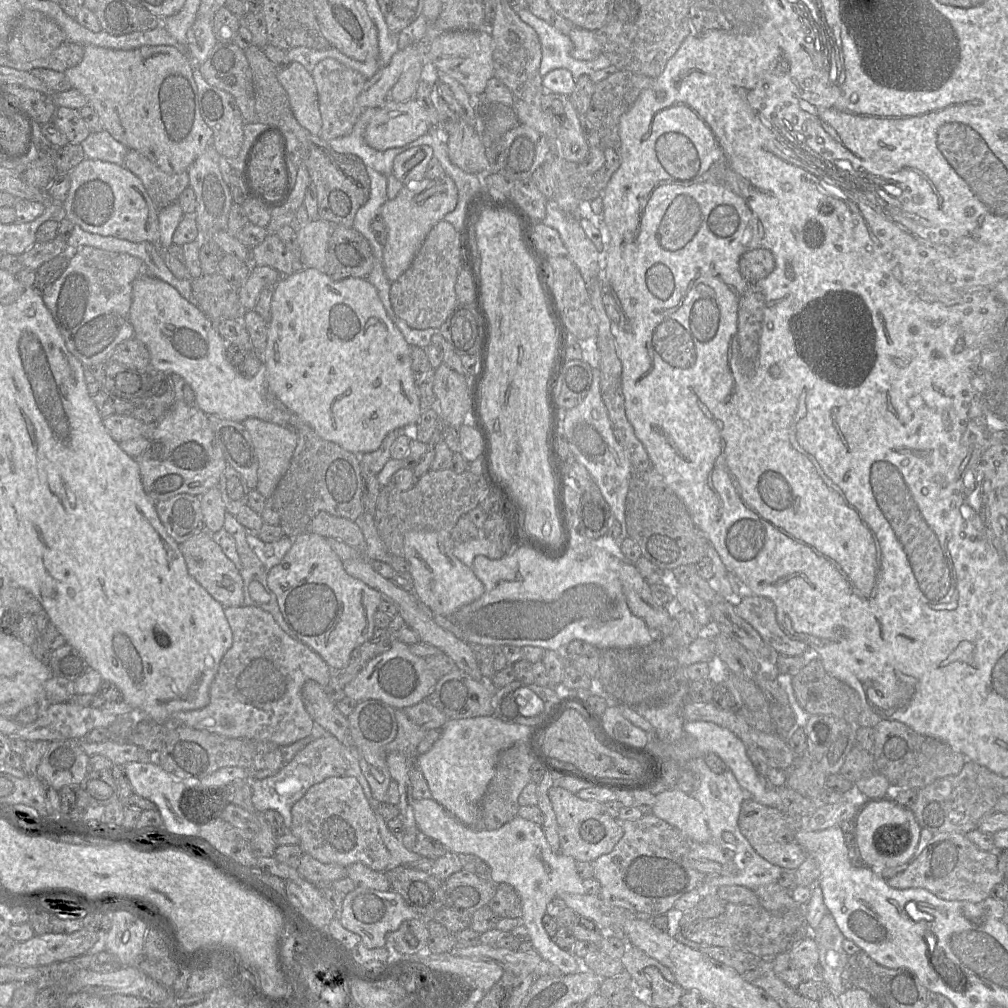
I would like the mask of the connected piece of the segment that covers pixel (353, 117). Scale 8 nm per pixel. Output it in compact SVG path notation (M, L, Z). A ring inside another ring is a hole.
M325 58L317 63L311 75L317 87L319 110L322 118L322 127L318 136L329 142L334 138L348 135L364 109L358 105L357 97L367 79L359 72L333 58Z

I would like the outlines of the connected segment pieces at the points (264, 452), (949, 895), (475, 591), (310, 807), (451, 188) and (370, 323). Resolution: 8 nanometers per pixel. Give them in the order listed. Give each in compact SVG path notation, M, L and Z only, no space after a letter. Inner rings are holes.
M254 417L242 423L251 436L258 457L256 489L267 499L273 495L290 466L298 434L290 426L280 426Z
M939 833L904 870L886 880L895 889L923 888L940 899L981 903L995 885L1004 881L998 869L996 851L982 851L964 834Z
M411 530L404 537L405 559L410 564L414 594L433 613L447 616L480 598L485 589L482 582L453 554L454 541L446 531Z
M329 777L311 786L291 808L291 831L298 838L302 851L322 863L335 863L348 867L360 862L370 869L384 872L389 862L389 851L384 845L375 814L354 777Z
M446 174L436 178L404 185L397 196L381 207L380 216L387 227L387 241L383 247L383 270L387 279L395 282L412 264L429 231L458 203L454 181Z
M314 268L282 278L274 286L263 363L268 391L323 439L362 455L377 450L388 433L410 429L423 412L412 372L411 346L388 317L376 288L360 278L333 281Z

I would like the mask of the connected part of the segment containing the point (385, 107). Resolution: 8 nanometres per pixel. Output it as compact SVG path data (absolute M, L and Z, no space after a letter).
M387 99L369 120L364 132L364 140L371 148L385 151L418 139L426 134L431 126L427 111L415 99L404 102Z

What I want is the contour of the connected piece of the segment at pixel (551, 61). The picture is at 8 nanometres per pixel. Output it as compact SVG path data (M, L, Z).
M527 7L515 10L520 19L531 26L538 34L542 60L540 64L541 76L558 68L568 69L576 80L581 75L590 75L611 65L610 60L599 54L593 60L577 60L572 57L573 43L568 35L563 34L544 20L533 15Z

